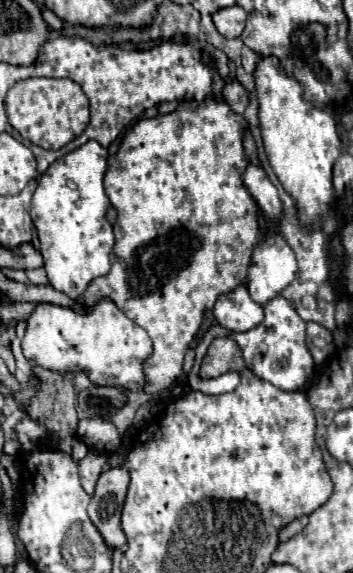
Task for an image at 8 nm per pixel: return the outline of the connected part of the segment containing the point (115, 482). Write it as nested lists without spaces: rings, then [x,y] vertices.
[[[112,467],[104,471],[96,483],[96,493],[88,505],[88,517],[100,531],[108,547],[120,547],[126,543],[120,527],[120,513],[126,497],[130,475],[126,467]]]

